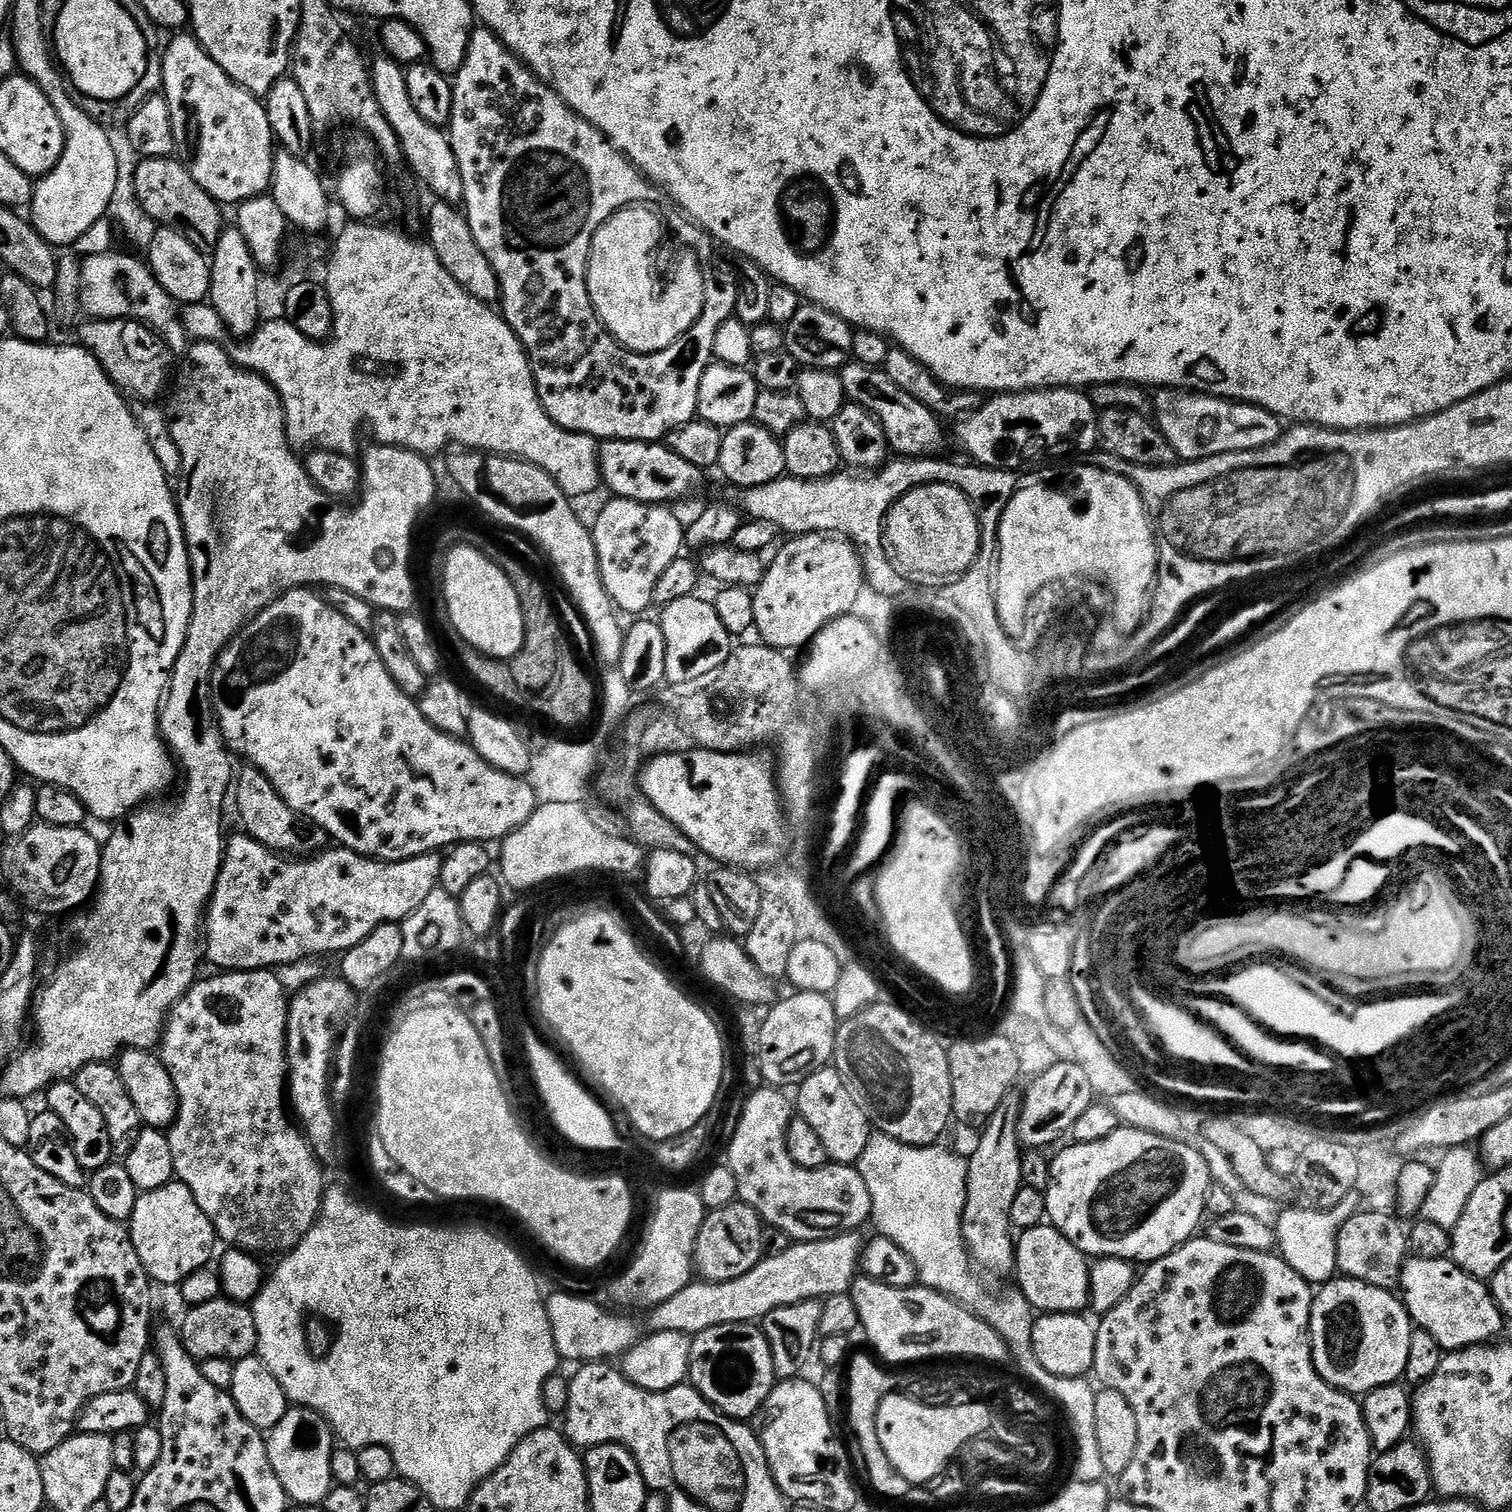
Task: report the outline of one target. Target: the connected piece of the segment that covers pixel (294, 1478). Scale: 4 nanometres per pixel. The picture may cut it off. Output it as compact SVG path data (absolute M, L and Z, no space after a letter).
M289 1407L288 1413L267 1433L266 1443L270 1466L282 1482L289 1501L296 1504L323 1505L332 1492L332 1454L334 1433L332 1425L312 1408Z

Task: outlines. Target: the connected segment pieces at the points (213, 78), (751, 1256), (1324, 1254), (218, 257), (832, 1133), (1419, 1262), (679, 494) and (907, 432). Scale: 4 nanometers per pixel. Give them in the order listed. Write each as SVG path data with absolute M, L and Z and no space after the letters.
M176 34L168 44L164 52L162 63L164 65L164 83L162 95L169 104L170 118L172 119L173 137L176 140L175 147L179 155L186 161L188 173L215 198L221 206L238 206L243 200L249 200L255 196L263 196L272 187L272 162L274 159L274 137L272 127L267 116L231 116L228 112L220 112L223 108L252 108L257 107L257 97L250 95L244 88L239 88L231 78L225 74L206 54L206 50L195 36L191 34Z
M737 1202L709 1211L698 1230L696 1248L692 1251L694 1268L699 1279L721 1284L754 1270L754 1266L758 1266L758 1262L766 1255L764 1232L766 1233L764 1221L749 1204Z
M1354 1189L1342 1202L1330 1210L1317 1208L1288 1208L1274 1222L1276 1246L1279 1255L1305 1281L1313 1286L1322 1286L1337 1273L1337 1235L1342 1225L1356 1216L1364 1202L1359 1189Z
M225 227L224 233L218 238L218 246L210 257L212 281L208 291L212 309L224 323L225 329L236 338L247 338L256 331L261 323L260 316L260 276L261 269L256 267L250 248L246 246L246 238L242 238L239 228Z
M835 1067L819 1068L812 1076L807 1076L799 1085L800 1108L799 1115L810 1122L810 1126L822 1138L822 1146L826 1146L829 1161L837 1164L855 1165L860 1159L862 1150L866 1150L866 1142L874 1134L862 1106L850 1094L846 1082L837 1074Z
M1412 1256L1405 1260L1398 1288L1402 1293L1404 1307L1407 1308L1408 1315L1412 1317L1413 1325L1430 1334L1438 1346L1448 1352L1459 1352L1461 1348L1472 1348L1476 1344L1491 1345L1497 1339L1495 1336L1506 1324L1506 1318L1500 1313L1500 1307L1496 1305L1489 1285L1481 1277L1463 1272L1450 1258L1435 1260Z
M605 440L599 445L599 450L603 487L608 487L613 497L622 500L672 506L675 500L686 499L706 476L705 469L672 452L664 442Z
M849 362L839 369L840 381L845 397L851 403L862 406L882 426L886 436L886 442L897 457L902 456L936 456L939 448L944 444L944 436L940 433L941 417L935 412L931 412L918 398L910 398L906 390L894 386L890 378L882 370L877 370L866 366Z

